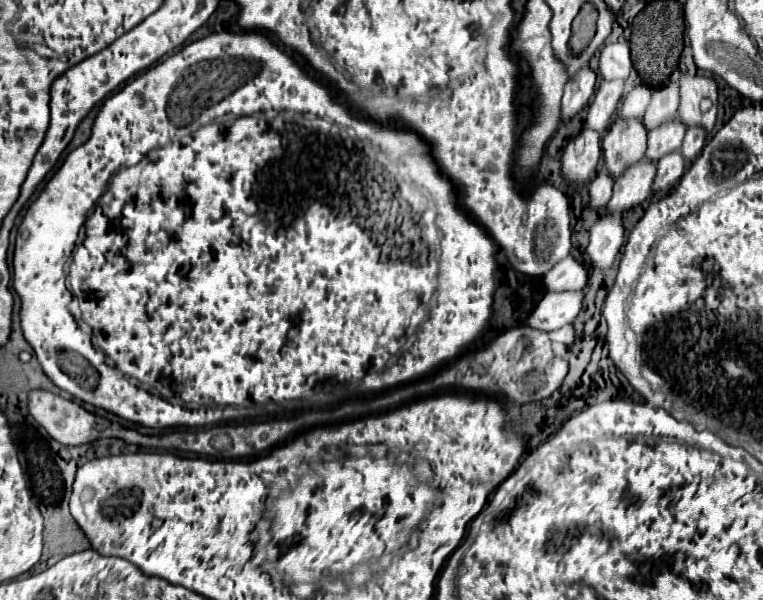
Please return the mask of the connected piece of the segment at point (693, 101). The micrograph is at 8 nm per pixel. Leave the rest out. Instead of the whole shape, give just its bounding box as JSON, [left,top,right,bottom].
[679,75,719,131]

